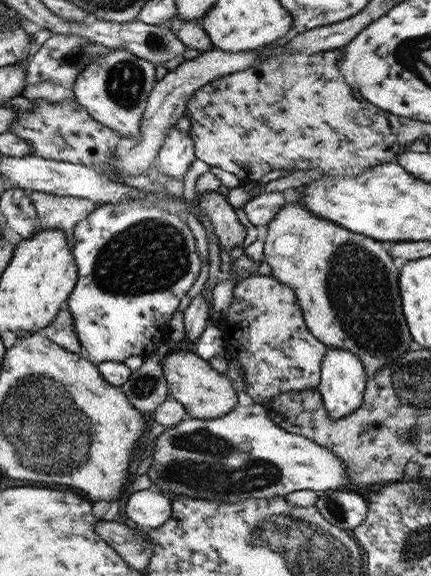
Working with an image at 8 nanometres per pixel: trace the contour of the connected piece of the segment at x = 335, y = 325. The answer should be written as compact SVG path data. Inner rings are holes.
M298 201L286 204L268 223L268 231L263 243L264 261L270 264L271 274L296 293L307 329L318 340L329 347L357 354L369 377L397 363L398 358L410 350L412 338L401 305L400 272L385 244L314 216Z

